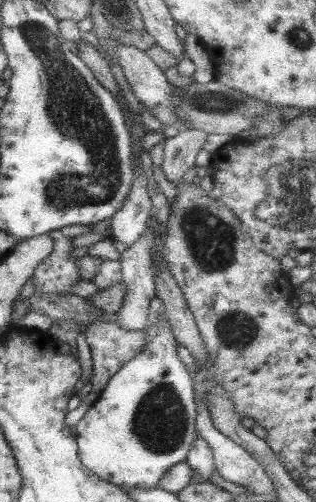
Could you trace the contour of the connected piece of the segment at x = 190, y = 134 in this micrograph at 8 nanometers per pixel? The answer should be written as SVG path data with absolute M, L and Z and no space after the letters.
M181 128L176 136L161 142L164 150L161 169L169 182L181 181L184 174L194 168L194 158L206 136L203 130Z

